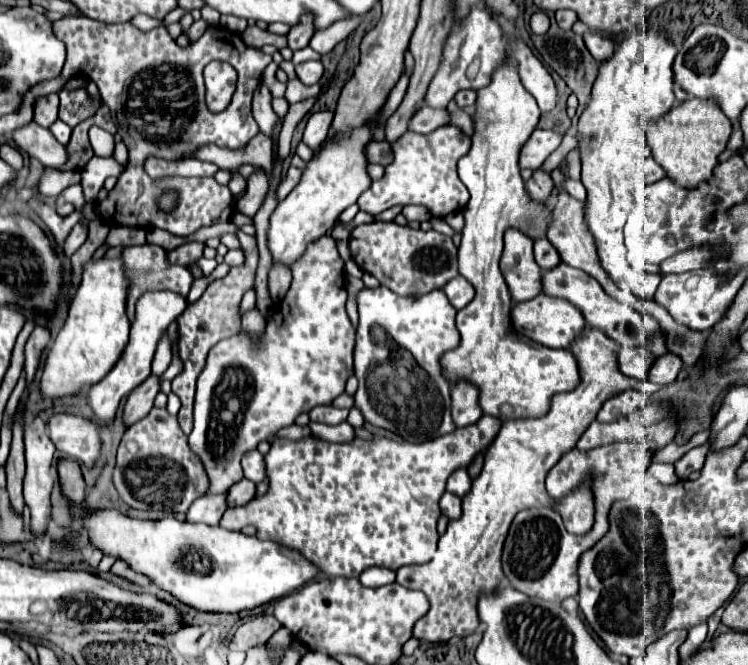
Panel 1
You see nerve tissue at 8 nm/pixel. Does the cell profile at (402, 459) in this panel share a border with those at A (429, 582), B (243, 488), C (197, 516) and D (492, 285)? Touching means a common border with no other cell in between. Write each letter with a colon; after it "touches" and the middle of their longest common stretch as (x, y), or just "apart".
A: touches (424, 562)
B: touches (242, 504)
C: touches (221, 516)
D: touches (494, 416)

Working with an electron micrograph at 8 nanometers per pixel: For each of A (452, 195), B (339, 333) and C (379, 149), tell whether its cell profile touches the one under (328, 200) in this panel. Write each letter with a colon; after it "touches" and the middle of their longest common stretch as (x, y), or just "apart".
A: touches (363, 191)
B: touches (307, 247)
C: touches (364, 152)

